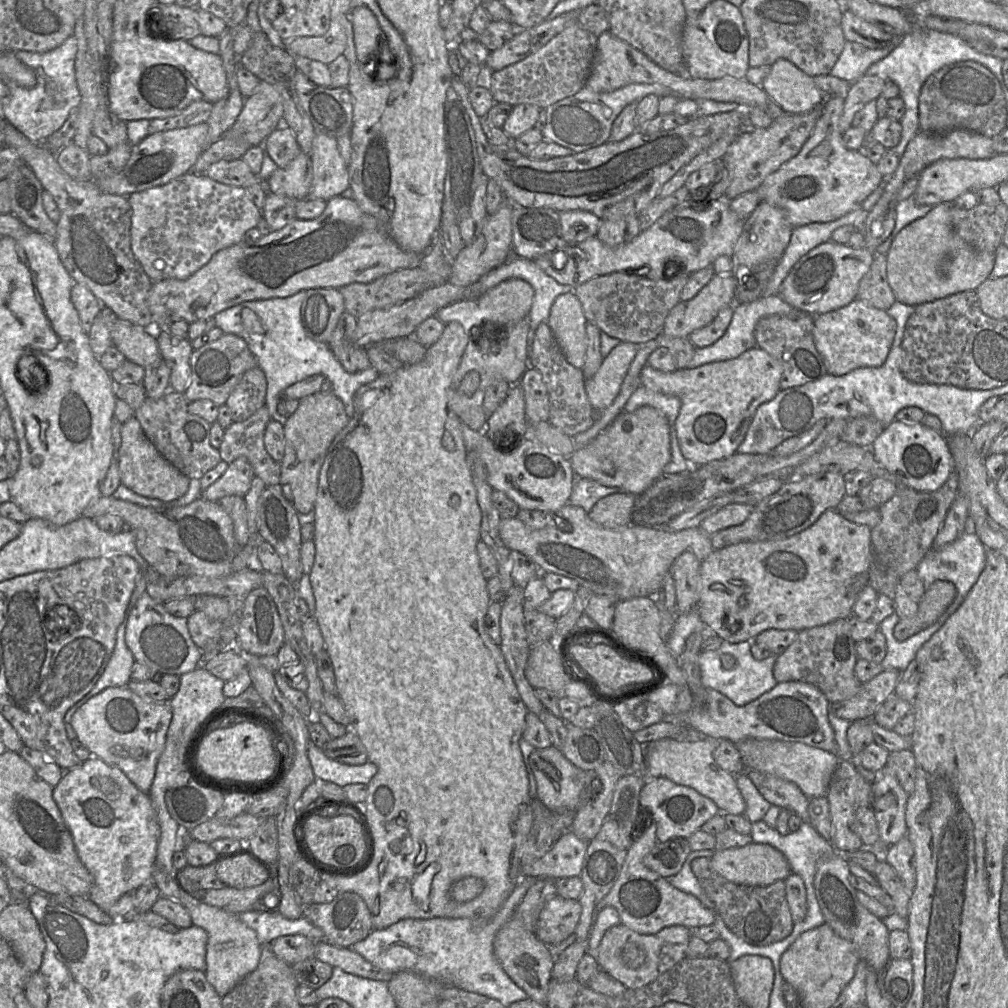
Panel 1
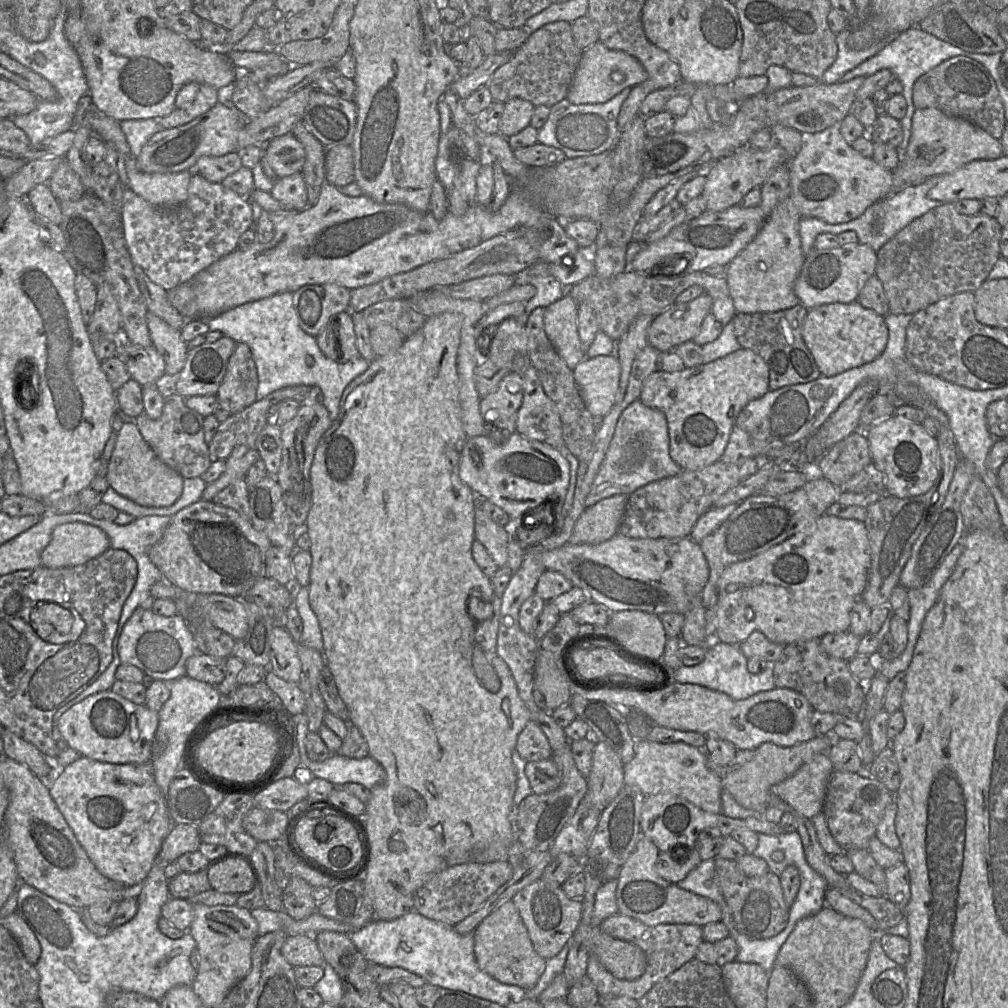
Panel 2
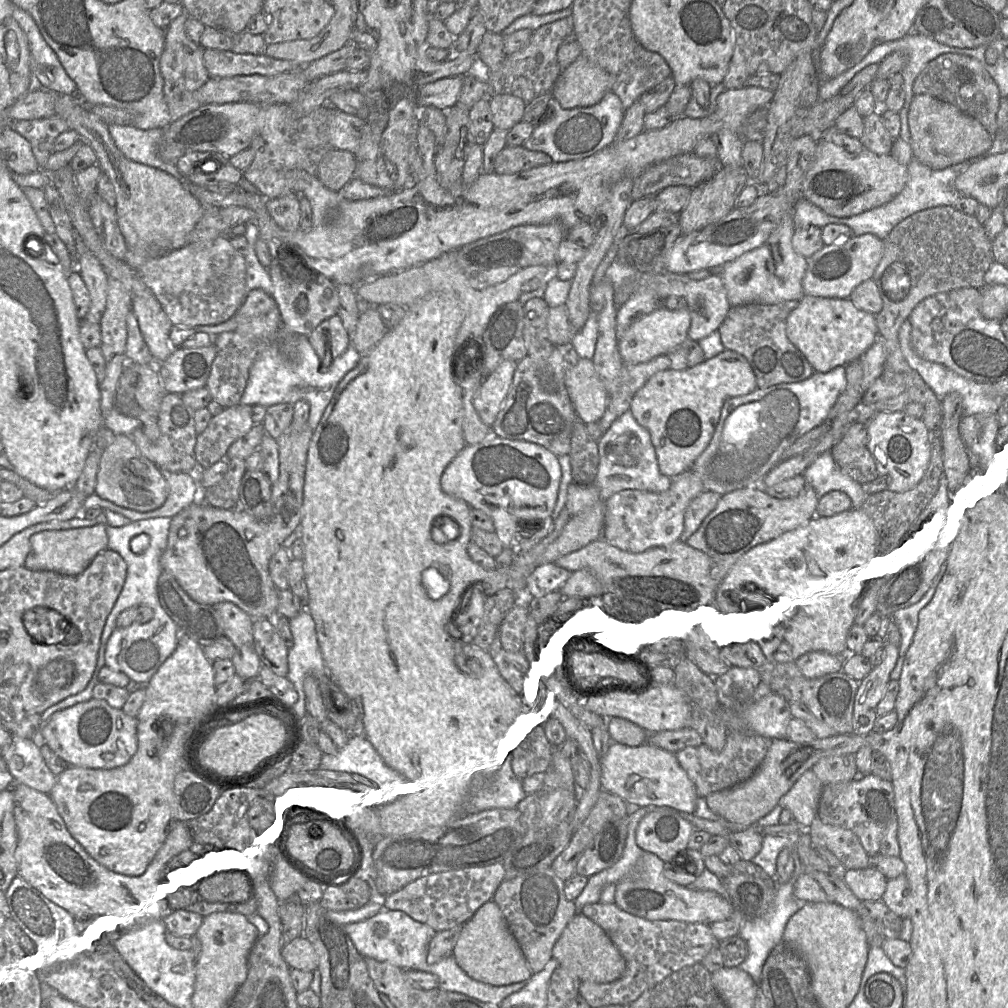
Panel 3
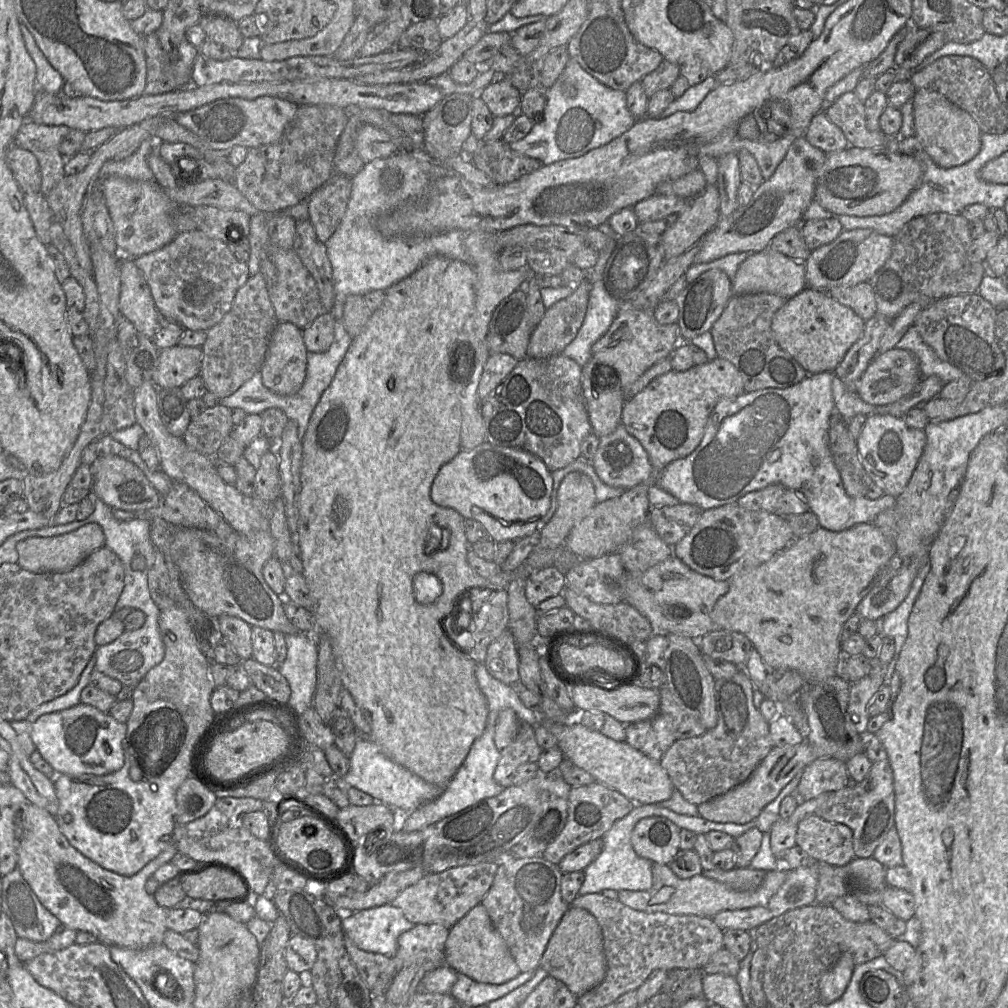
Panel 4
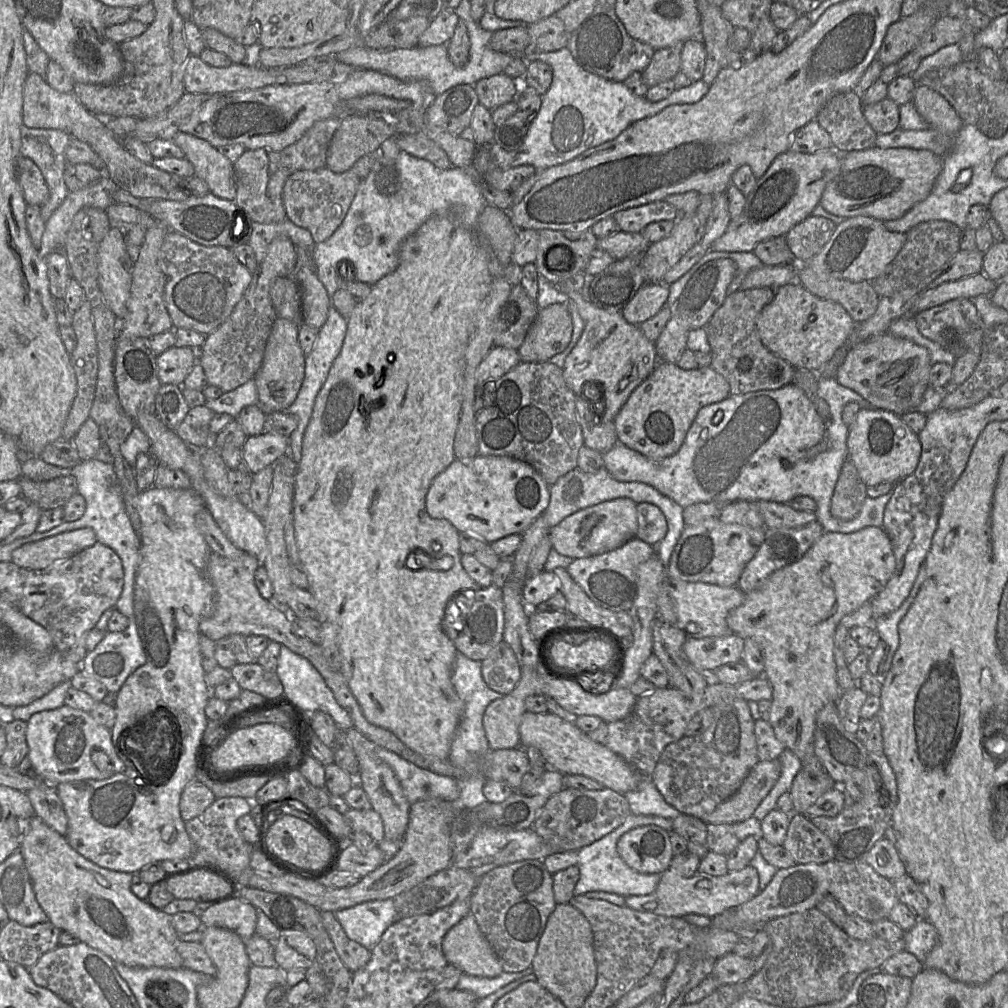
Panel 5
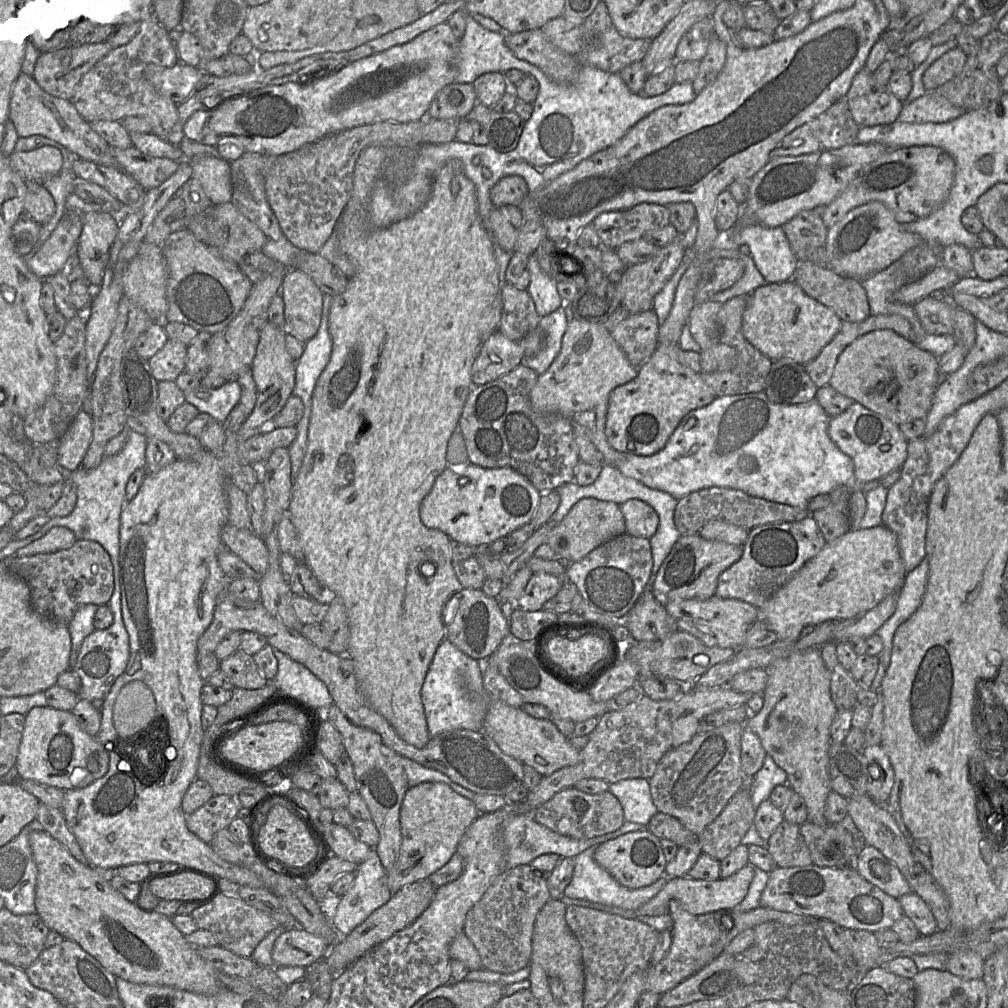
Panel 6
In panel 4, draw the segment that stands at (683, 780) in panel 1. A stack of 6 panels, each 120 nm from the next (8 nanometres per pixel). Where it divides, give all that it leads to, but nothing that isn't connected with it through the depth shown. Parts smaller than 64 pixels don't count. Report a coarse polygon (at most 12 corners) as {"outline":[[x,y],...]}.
{"outline":[[543,723],[564,758],[636,805],[675,788],[660,761],[572,724]]}

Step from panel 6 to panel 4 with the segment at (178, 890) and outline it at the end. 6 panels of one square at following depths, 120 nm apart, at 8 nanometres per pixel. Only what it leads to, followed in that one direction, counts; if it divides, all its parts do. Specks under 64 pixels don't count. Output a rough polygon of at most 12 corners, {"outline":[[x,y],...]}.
{"outline":[[211,868],[180,879],[186,896],[240,899],[244,884],[232,873]]}

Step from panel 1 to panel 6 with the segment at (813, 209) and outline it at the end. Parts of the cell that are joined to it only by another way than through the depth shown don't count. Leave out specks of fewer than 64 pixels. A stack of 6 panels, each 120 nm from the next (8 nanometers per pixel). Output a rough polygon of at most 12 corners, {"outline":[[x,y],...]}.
{"outline":[[934,146],[888,150],[824,208],[829,228],[877,201],[900,224],[946,201],[955,161]]}

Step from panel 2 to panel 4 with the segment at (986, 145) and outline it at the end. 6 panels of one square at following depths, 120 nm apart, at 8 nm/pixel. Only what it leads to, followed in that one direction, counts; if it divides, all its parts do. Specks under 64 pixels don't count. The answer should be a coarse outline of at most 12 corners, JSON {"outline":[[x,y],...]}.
{"outline":[[915,91],[915,135],[942,168],[973,159],[982,131],[942,94]]}

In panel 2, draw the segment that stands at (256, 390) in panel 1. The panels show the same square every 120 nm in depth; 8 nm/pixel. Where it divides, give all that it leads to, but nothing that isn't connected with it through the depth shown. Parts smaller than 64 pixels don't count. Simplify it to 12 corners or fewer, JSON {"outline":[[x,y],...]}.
{"outline":[[236,343],[216,397],[231,414],[257,401],[258,375]]}

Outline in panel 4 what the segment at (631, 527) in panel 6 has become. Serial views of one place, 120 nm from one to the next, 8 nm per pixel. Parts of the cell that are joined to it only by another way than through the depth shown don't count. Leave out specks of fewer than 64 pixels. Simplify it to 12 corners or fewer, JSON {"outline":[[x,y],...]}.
{"outline":[[683,502],[652,506],[647,522],[673,547],[703,511]]}

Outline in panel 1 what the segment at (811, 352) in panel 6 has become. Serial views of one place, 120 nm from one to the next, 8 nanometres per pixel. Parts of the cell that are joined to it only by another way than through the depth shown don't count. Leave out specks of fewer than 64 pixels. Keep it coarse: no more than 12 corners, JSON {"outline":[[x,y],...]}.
{"outline":[[856,298],[814,316],[827,372],[882,366],[897,324]]}

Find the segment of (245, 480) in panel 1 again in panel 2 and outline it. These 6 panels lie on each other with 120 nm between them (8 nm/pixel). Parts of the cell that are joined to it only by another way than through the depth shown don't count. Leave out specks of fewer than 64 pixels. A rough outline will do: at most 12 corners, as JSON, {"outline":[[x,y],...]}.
{"outline":[[235,447],[226,470],[206,485],[202,500],[212,501],[228,485],[245,478],[259,458],[257,449]]}

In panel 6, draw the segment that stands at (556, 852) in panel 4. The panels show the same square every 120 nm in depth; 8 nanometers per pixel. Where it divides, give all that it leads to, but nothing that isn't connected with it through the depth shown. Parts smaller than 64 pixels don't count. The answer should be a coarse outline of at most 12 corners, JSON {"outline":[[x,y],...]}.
{"outline":[[564,789],[532,818],[574,839],[619,829],[622,806],[609,791]]}

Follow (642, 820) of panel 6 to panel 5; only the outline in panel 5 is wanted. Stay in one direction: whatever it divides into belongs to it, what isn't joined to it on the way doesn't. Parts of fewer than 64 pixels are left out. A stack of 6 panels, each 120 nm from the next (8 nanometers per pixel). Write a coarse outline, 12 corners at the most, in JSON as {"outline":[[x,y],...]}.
{"outline":[[650,778],[624,797],[632,815],[672,820],[683,815]]}

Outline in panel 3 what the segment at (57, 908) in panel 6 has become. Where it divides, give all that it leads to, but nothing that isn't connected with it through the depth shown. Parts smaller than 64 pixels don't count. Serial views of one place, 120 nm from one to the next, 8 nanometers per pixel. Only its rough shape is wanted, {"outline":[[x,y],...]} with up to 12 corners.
{"outline":[[17,783],[21,878],[75,919],[160,917],[160,877],[190,859],[173,821],[145,873],[100,865],[50,794]]}

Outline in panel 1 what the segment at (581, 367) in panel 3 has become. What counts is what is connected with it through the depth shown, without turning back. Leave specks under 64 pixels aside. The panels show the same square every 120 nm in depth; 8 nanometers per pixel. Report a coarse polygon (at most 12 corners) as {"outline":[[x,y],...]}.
{"outline":[[621,342],[585,381],[592,407],[613,403],[638,350]]}

